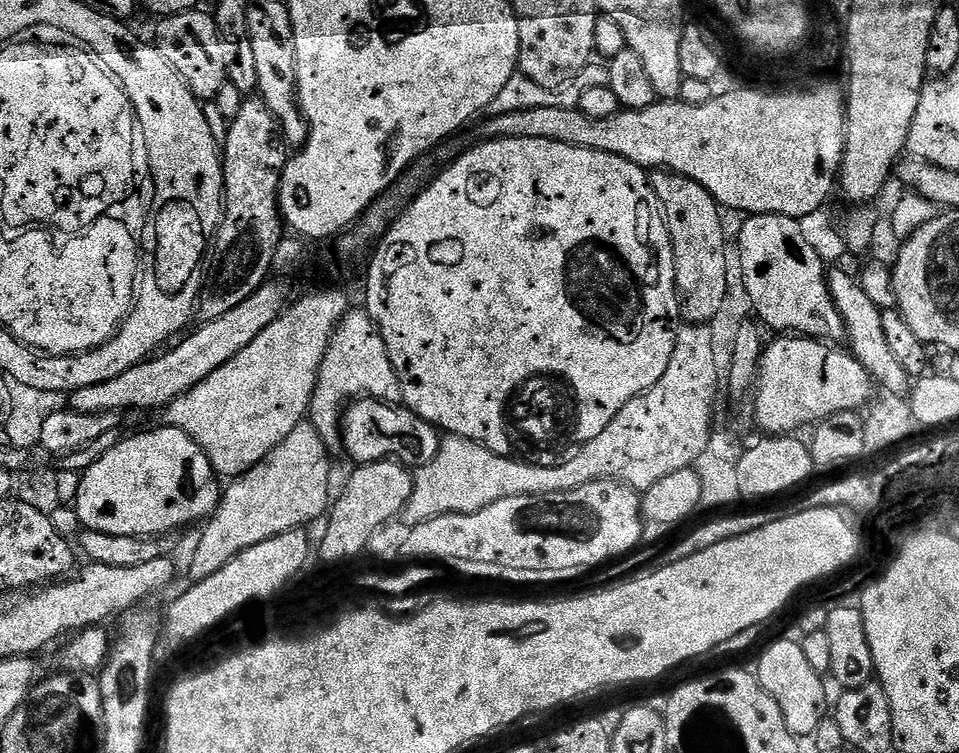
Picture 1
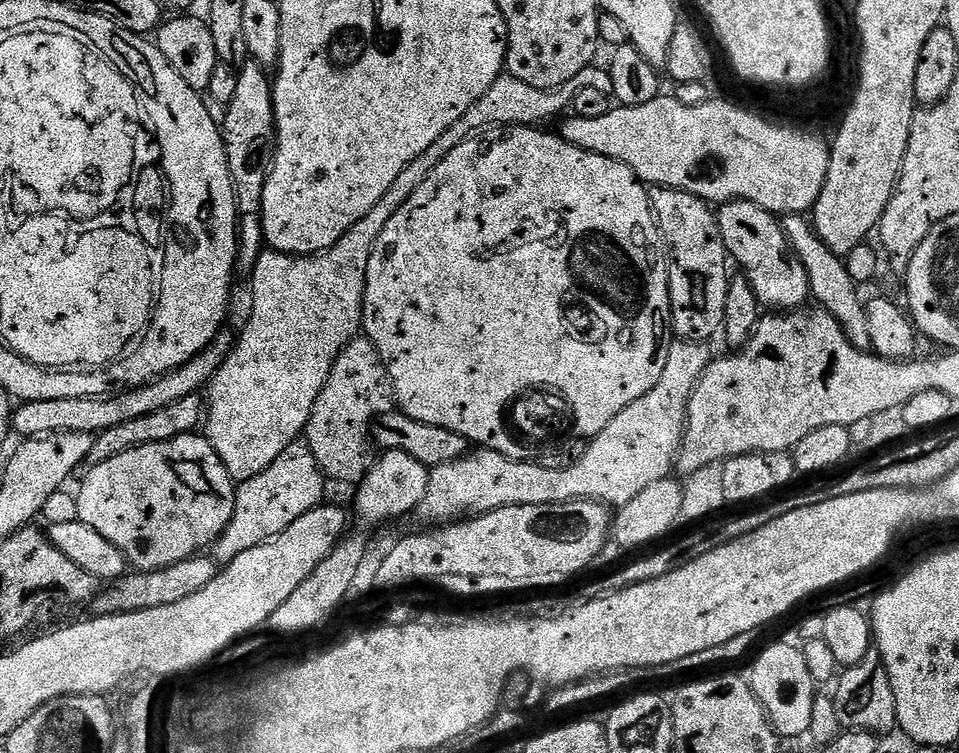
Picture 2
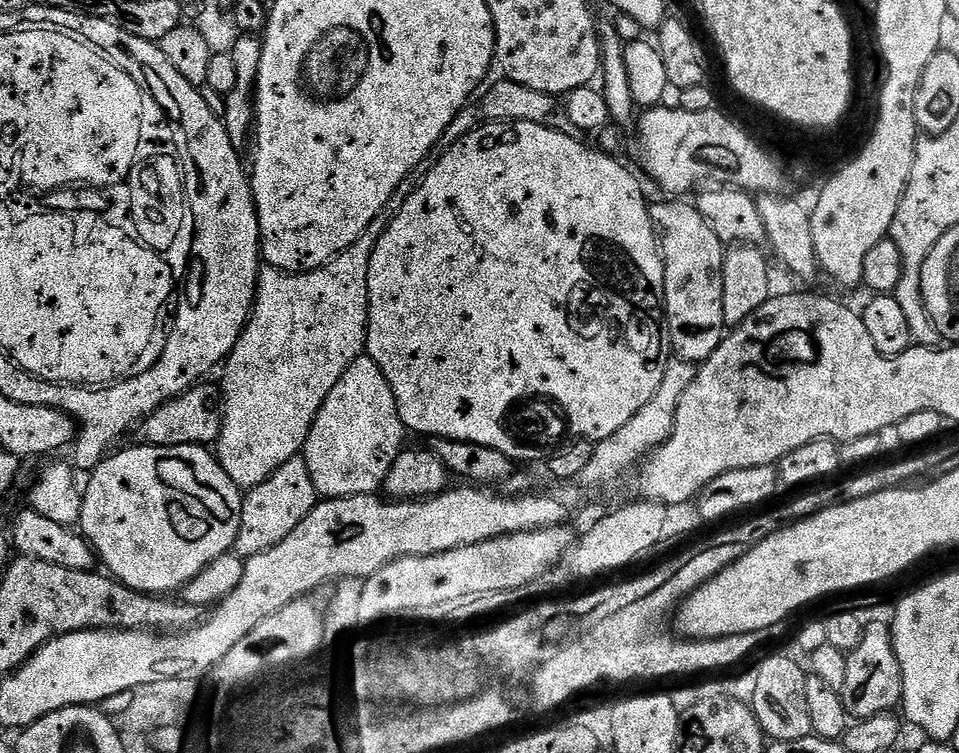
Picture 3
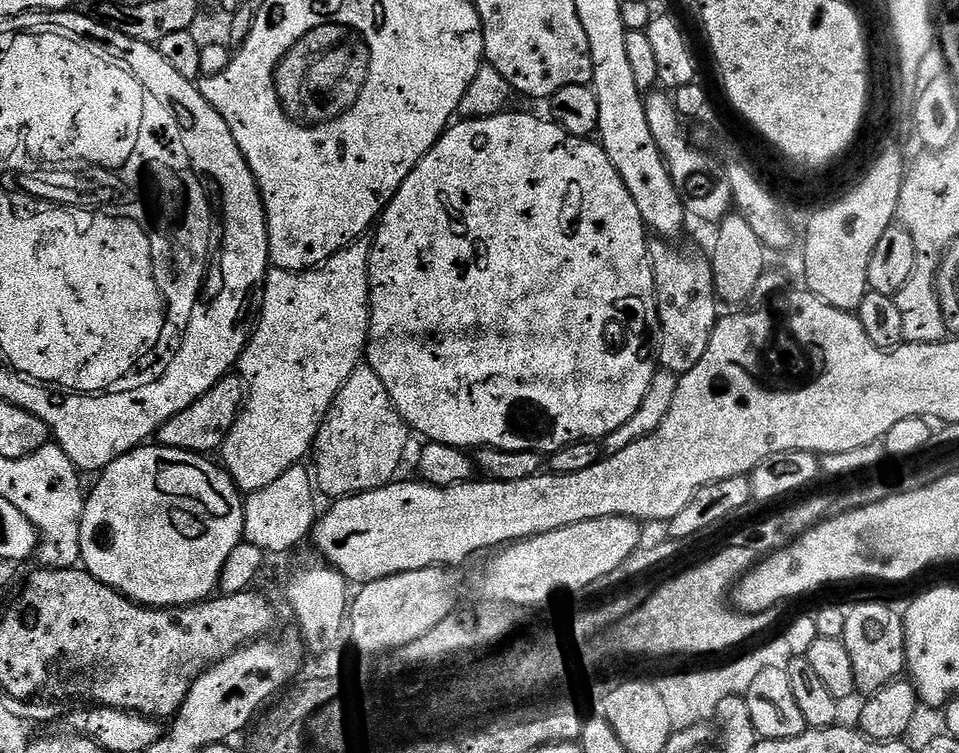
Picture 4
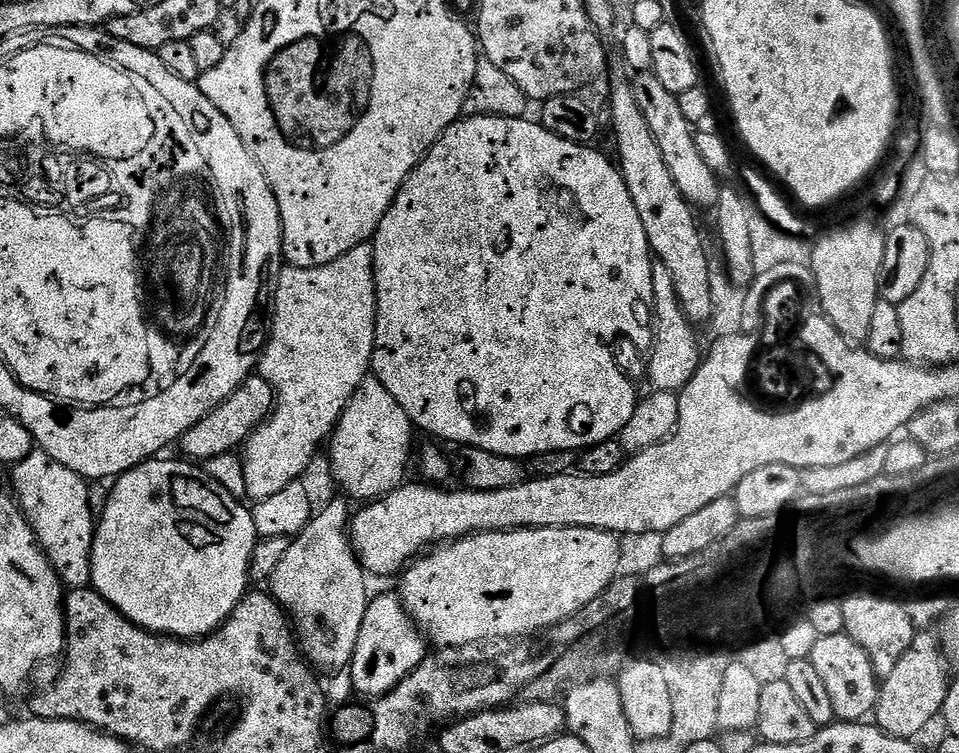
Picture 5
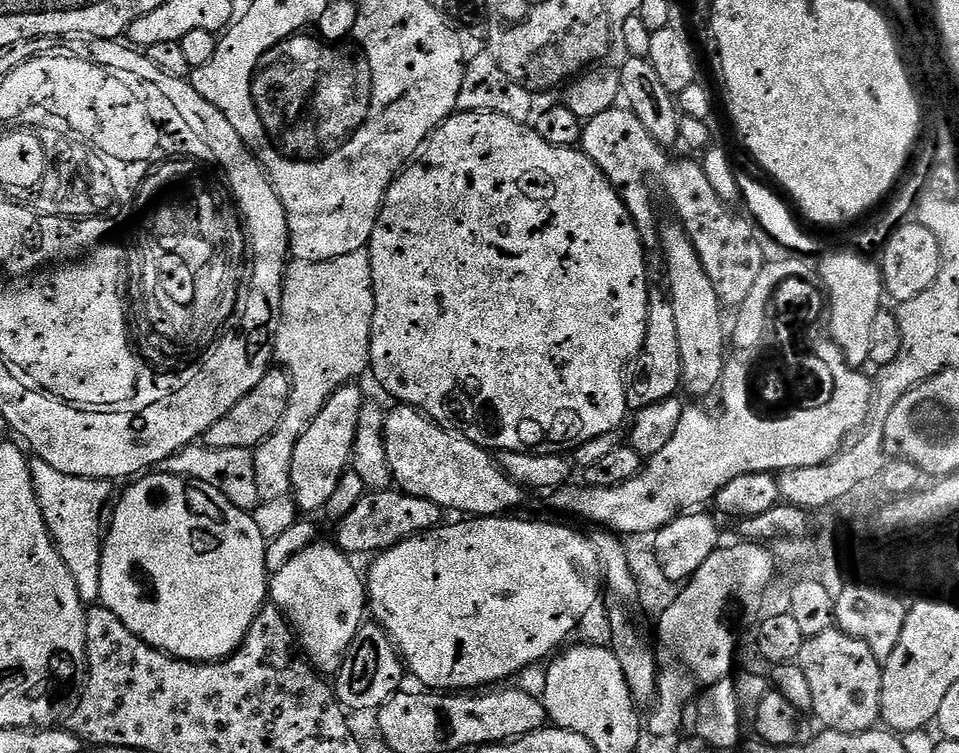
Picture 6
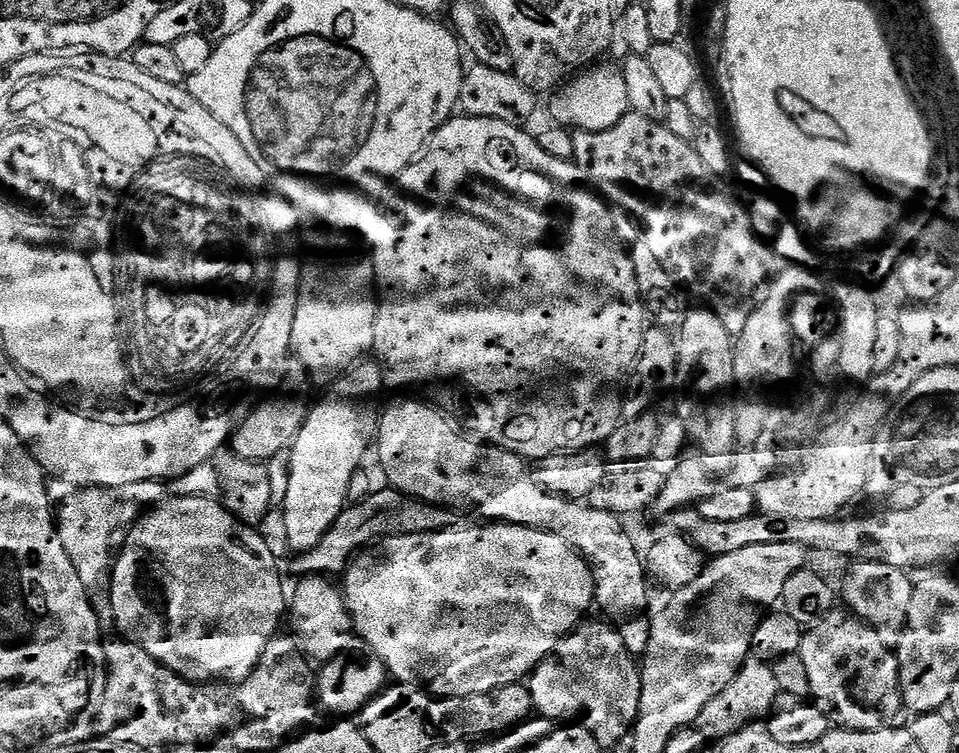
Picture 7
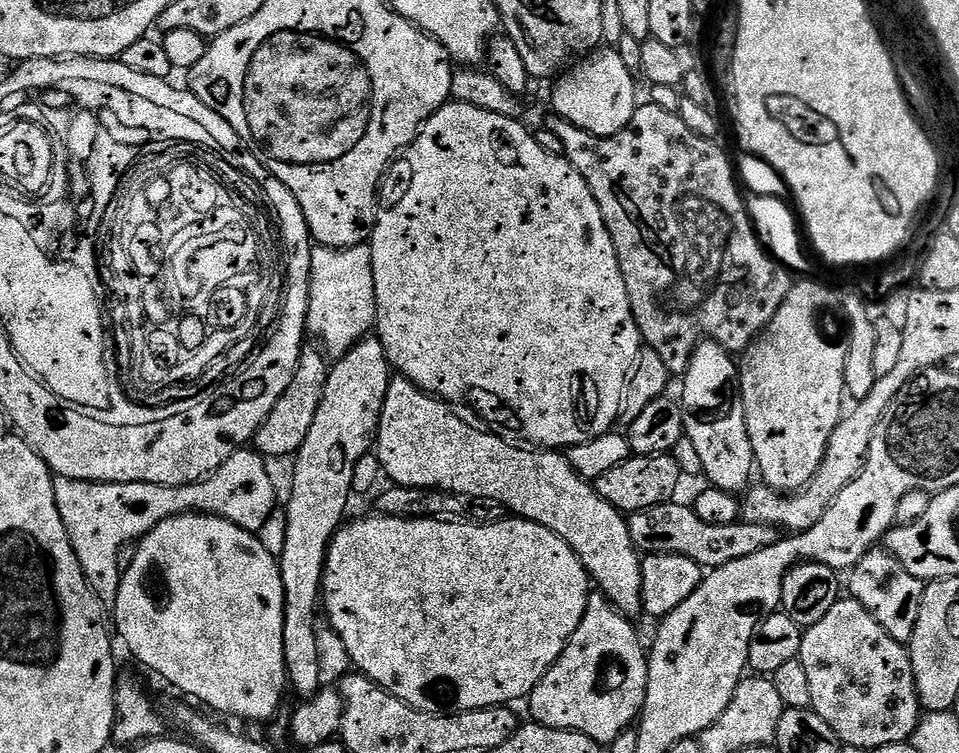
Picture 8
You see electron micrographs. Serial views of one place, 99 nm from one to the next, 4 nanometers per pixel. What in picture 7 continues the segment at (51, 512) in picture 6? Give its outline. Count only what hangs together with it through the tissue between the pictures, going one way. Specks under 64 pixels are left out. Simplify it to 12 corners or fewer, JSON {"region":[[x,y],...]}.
{"region":[[159,479],[80,486],[60,537],[99,611],[112,611],[116,531],[165,497]]}

